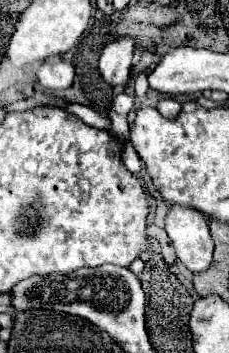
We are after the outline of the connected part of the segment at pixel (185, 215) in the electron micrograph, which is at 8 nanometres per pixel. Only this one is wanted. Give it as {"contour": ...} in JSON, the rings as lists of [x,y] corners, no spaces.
{"contour":[[[173,204],[165,218],[165,232],[175,246],[177,258],[191,272],[203,272],[211,266],[213,240],[203,212]]]}

